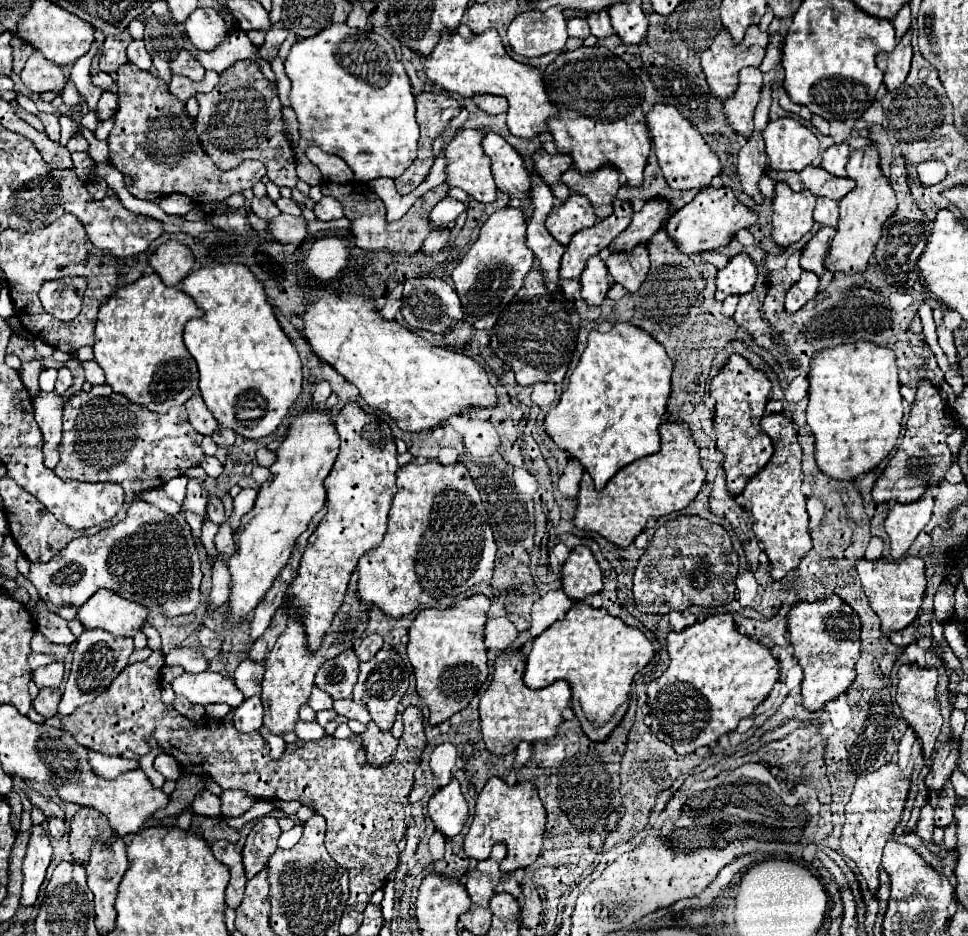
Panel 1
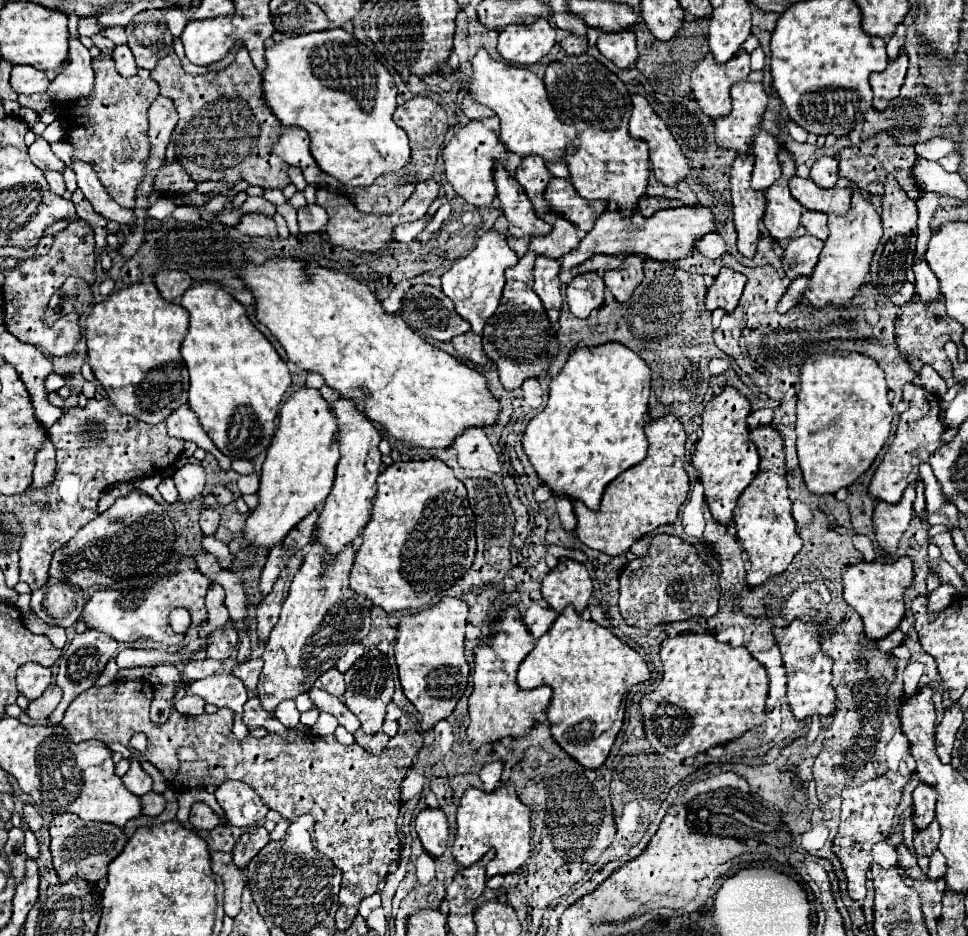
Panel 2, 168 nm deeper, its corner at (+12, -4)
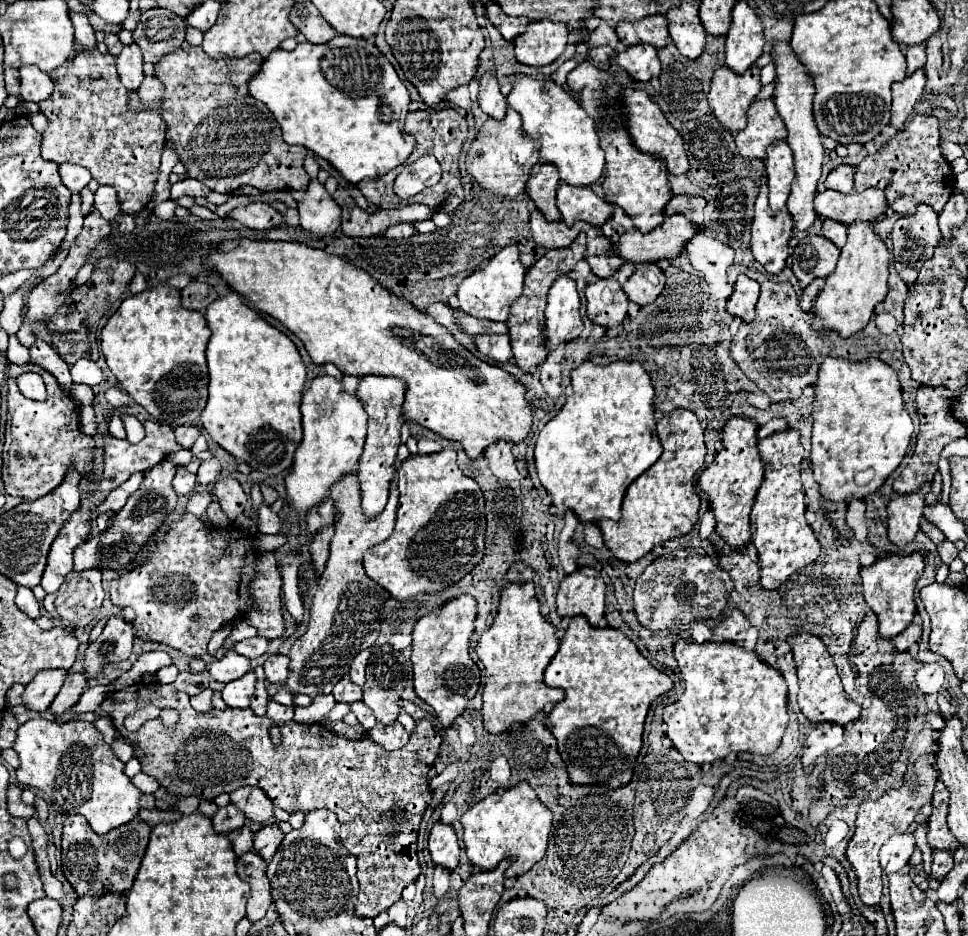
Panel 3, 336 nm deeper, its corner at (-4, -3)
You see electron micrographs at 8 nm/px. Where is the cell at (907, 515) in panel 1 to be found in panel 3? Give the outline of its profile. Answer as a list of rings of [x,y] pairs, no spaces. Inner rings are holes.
[[[924,483],[916,493],[892,495],[888,503],[888,539],[896,547],[906,547],[914,541],[924,511],[924,497],[930,491],[930,483]]]

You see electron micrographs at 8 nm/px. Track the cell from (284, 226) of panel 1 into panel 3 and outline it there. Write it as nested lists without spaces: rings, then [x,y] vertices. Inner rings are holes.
[[[260,201],[230,211],[230,217],[256,231],[268,231],[274,227],[280,227],[284,221],[282,213],[272,209],[268,203],[260,203]]]

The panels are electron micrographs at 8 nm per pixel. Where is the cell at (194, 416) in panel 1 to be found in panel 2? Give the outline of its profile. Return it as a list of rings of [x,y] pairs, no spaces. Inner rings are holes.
[[[180,406],[176,412],[172,412],[168,416],[166,428],[168,428],[168,436],[178,438],[178,440],[190,440],[190,442],[194,442],[196,446],[200,446],[206,452],[210,452],[220,462],[220,468],[230,470],[228,456],[224,456],[224,454],[218,452],[218,448],[212,444],[212,440],[208,438],[208,434],[202,430],[196,414],[188,406]]]

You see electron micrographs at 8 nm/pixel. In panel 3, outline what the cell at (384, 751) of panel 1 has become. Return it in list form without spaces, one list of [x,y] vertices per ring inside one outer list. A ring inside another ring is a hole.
[[[396,721],[392,727],[384,727],[382,723],[378,723],[372,731],[368,731],[368,735],[372,737],[374,743],[382,745],[386,751],[394,751],[400,749],[408,743],[410,735],[404,731],[404,727]]]

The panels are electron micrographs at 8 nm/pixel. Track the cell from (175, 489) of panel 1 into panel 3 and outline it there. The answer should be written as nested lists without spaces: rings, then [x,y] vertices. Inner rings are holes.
[[[178,469],[176,477],[172,481],[172,487],[174,487],[174,491],[178,495],[190,495],[194,491],[194,487],[196,487],[196,475],[188,473],[186,469]]]

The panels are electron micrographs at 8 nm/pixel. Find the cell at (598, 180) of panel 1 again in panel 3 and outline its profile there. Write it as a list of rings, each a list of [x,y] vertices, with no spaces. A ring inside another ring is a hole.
[[[568,183],[558,187],[558,209],[564,223],[570,227],[576,221],[586,221],[594,227],[602,227],[614,211],[614,207],[598,197],[590,187],[574,187]]]

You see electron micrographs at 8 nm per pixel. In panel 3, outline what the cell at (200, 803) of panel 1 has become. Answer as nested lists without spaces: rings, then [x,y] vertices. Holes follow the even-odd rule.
[[[232,803],[226,807],[218,807],[216,815],[212,817],[212,825],[218,833],[228,833],[232,829],[240,829],[246,823],[246,817],[242,811],[238,811]]]

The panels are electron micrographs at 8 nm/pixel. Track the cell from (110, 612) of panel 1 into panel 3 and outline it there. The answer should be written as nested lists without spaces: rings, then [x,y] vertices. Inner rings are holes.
[[[184,513],[168,529],[150,561],[110,583],[112,603],[136,611],[132,625],[142,641],[166,643],[188,657],[204,657],[212,633],[242,617],[252,605],[248,595],[256,557],[252,537],[234,527],[228,531],[206,527]]]

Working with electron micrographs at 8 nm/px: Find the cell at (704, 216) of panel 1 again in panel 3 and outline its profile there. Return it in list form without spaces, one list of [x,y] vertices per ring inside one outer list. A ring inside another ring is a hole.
[[[666,215],[664,223],[646,235],[638,229],[624,231],[620,235],[620,241],[614,245],[614,255],[634,263],[674,259],[684,251],[686,243],[698,231],[700,229],[696,227],[696,223],[688,221],[684,215]]]

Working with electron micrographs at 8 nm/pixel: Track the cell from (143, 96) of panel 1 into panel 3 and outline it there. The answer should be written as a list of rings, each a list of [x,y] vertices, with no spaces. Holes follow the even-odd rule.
[[[100,51],[78,53],[72,61],[58,67],[54,73],[50,73],[54,79],[54,91],[48,99],[40,103],[42,113],[48,117],[50,125],[42,133],[42,159],[54,161],[54,163],[78,163],[86,167],[92,177],[100,185],[112,185],[118,193],[118,199],[122,203],[124,213],[138,217],[138,213],[146,207],[148,199],[152,197],[154,183],[158,179],[158,165],[160,165],[162,151],[165,147],[166,123],[162,119],[162,107],[160,101],[164,99],[164,85],[156,75],[146,77],[142,85],[136,89],[142,109],[132,111],[128,107],[130,91],[120,83],[120,77],[116,73],[116,57],[114,55],[102,55]]]

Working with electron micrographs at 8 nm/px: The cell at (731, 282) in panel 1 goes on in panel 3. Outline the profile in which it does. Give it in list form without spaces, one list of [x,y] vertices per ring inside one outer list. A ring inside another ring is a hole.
[[[738,275],[738,281],[734,285],[734,293],[728,299],[726,311],[750,323],[754,319],[754,307],[758,301],[758,293],[760,293],[760,285],[754,279],[746,275]]]

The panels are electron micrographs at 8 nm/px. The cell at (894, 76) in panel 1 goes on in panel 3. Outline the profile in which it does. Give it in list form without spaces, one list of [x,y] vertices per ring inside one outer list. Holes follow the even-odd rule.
[[[918,69],[912,75],[908,75],[904,81],[896,81],[892,85],[894,101],[892,101],[892,119],[890,119],[890,123],[898,131],[904,129],[904,123],[910,117],[916,101],[920,99],[920,95],[924,91],[924,85],[926,85],[924,69]]]

